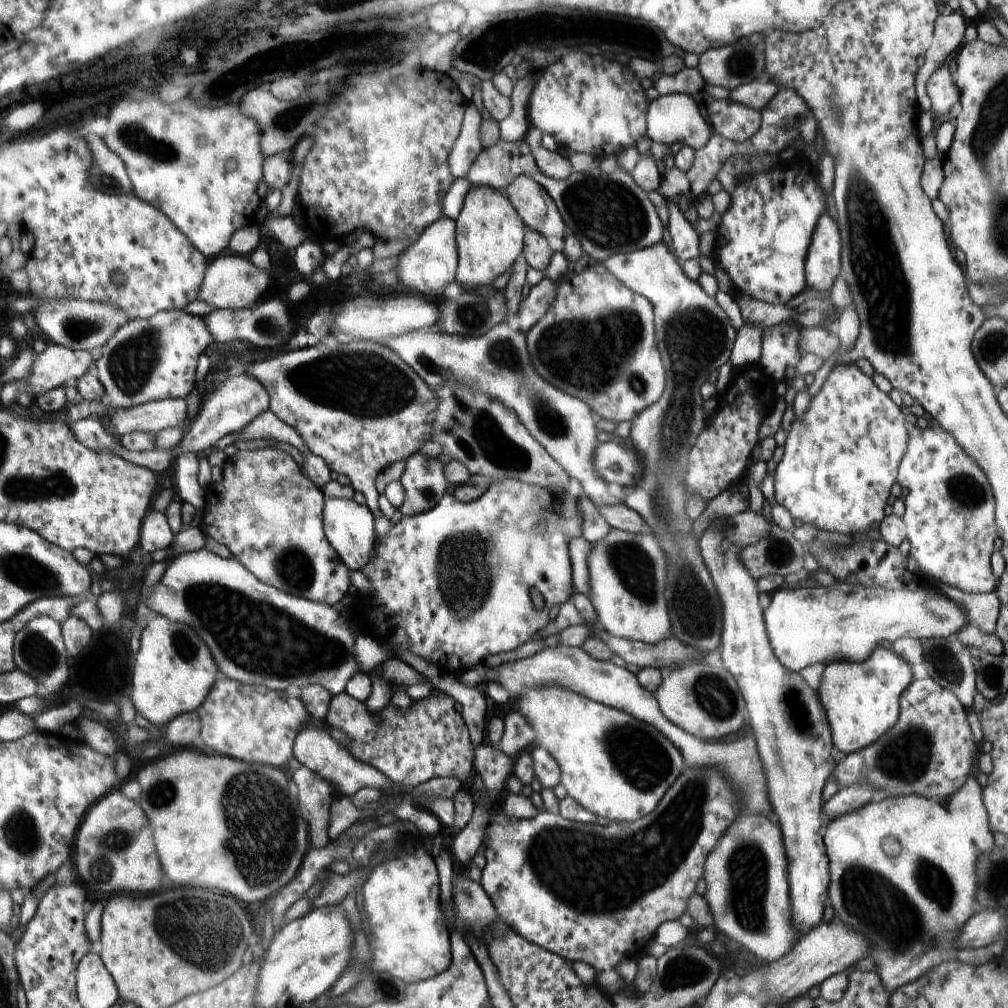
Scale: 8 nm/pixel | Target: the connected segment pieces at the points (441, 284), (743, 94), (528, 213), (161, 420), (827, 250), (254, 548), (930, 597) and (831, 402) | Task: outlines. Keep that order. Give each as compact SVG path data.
M440 218L430 226L430 230L422 234L422 238L418 238L418 242L414 242L412 246L408 245L403 255L398 258L399 264L396 268L402 285L424 296L432 296L432 298L442 296L448 284L455 280L457 270L455 232L455 222L452 218Z
M767 78L756 79L740 85L730 92L730 100L748 106L754 110L762 110L776 96L779 86Z
M522 176L503 192L530 230L535 230L549 241L550 236L564 236L565 222L562 222L560 214L556 212L553 197L536 180Z
M163 399L129 409L110 409L110 422L120 438L132 432L160 434L169 427L184 425L188 420L188 400Z
M828 212L822 214L805 262L808 286L830 290L840 274L840 235Z
M274 447L238 449L222 469L223 480L215 483L207 495L207 508L203 518L208 534L219 543L225 544L232 556L263 583L295 597L328 606L344 600L344 594L350 588L352 571L338 558L337 550L334 550L326 538L325 530L322 530L322 492L302 474L292 456Z
M836 581L827 587L788 589L785 586L771 592L769 606L765 610L765 626L773 653L790 670L799 673L817 663L830 663L836 659L848 662L866 662L879 648L880 642L896 642L901 638L929 639L954 637L958 630L968 624L965 611L957 602L941 593L918 590L894 590L882 587L870 588L861 584Z
M836 364L820 391L808 405L806 414L794 420L786 437L782 438L785 452L776 466L775 499L804 524L828 532L868 532L878 530L884 520L884 508L890 488L896 482L898 464L908 452L908 432L900 408L880 392L872 377L854 364Z

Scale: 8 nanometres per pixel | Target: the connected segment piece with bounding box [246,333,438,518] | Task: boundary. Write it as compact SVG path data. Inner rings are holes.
M328 333L316 346L288 350L283 355L276 353L270 360L254 360L246 373L263 385L269 397L269 410L300 434L309 452L322 458L332 472L348 476L350 486L355 492L364 494L365 505L374 514L378 514L378 518L383 514L378 508L380 493L374 488L376 474L388 468L390 464L408 459L414 452L419 452L418 446L424 442L422 430L426 442L432 440L430 434L438 410L438 398L432 387L428 388L421 376L384 344L353 339L348 346L344 346L335 341L334 335Z

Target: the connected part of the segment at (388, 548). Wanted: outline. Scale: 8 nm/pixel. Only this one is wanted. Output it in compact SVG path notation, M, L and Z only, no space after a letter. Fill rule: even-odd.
M516 479L501 480L488 486L488 490L474 502L462 502L446 493L436 507L430 509L428 513L403 516L394 527L390 526L386 537L384 539L380 538L380 542L378 542L378 550L377 553L373 554L373 561L370 561L369 565L366 565L362 570L372 580L374 593L361 595L357 592L354 603L366 606L371 616L380 623L382 628L379 639L383 639L391 646L394 657L396 657L394 632L404 630L406 636L408 636L412 654L424 658L426 662L434 664L436 668L455 676L473 669L478 664L484 665L490 656L516 650L549 623L554 606L568 602L568 598L574 594L572 578L570 578L571 554L568 546L572 544L574 538L582 537L582 510L578 508L578 493L579 491L574 487L572 489L562 488L562 486L542 488Z

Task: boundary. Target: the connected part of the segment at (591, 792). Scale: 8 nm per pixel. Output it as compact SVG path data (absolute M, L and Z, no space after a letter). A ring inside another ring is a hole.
M542 686L538 690L528 690L518 696L518 703L518 712L534 728L532 744L549 751L560 764L560 784L566 788L566 794L596 816L604 816L617 823L637 821L658 806L661 798L683 773L685 759L681 750L657 727L644 721L638 722L625 711L606 706L562 686Z

